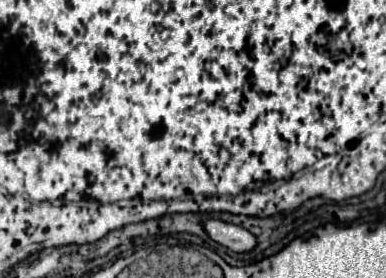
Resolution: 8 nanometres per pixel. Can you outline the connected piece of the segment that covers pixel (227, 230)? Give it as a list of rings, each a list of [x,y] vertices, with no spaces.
[[[208,220],[204,224],[204,230],[208,232],[208,236],[214,242],[218,242],[234,252],[250,252],[256,246],[256,236],[234,224],[226,224],[220,220]]]

